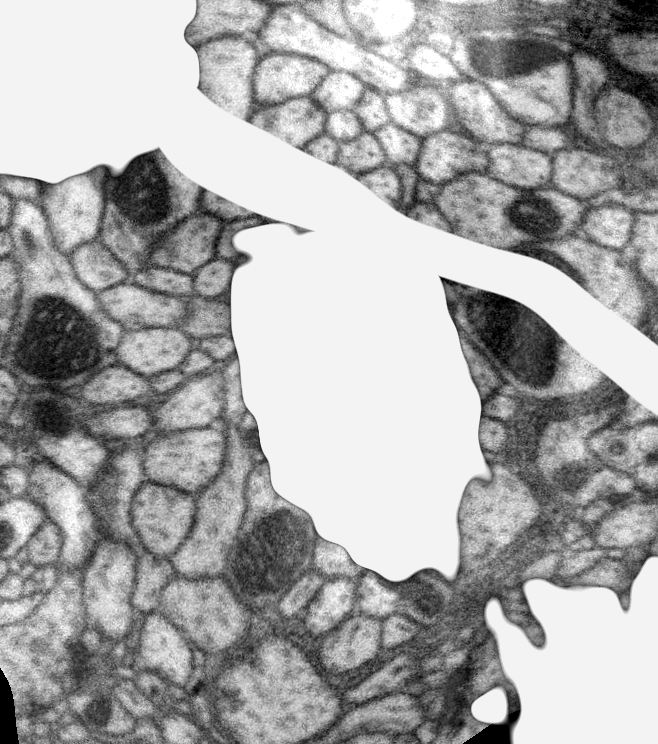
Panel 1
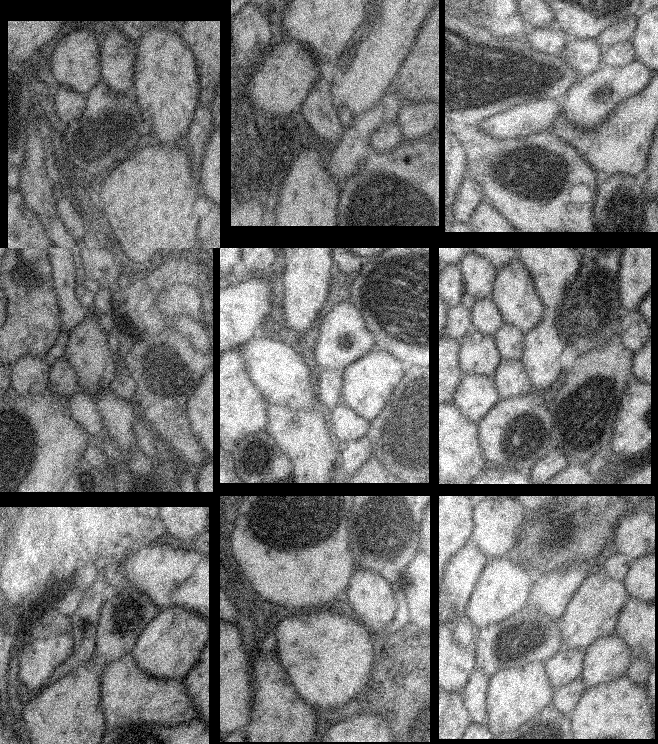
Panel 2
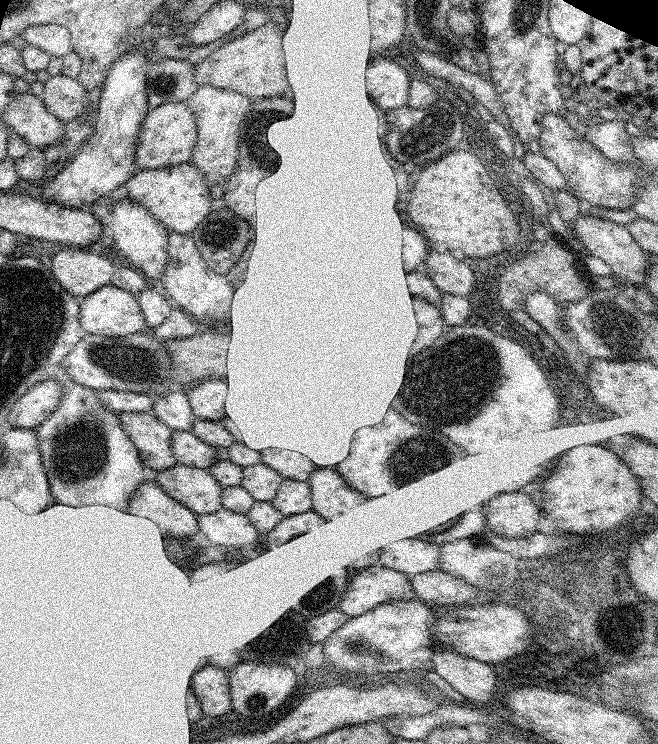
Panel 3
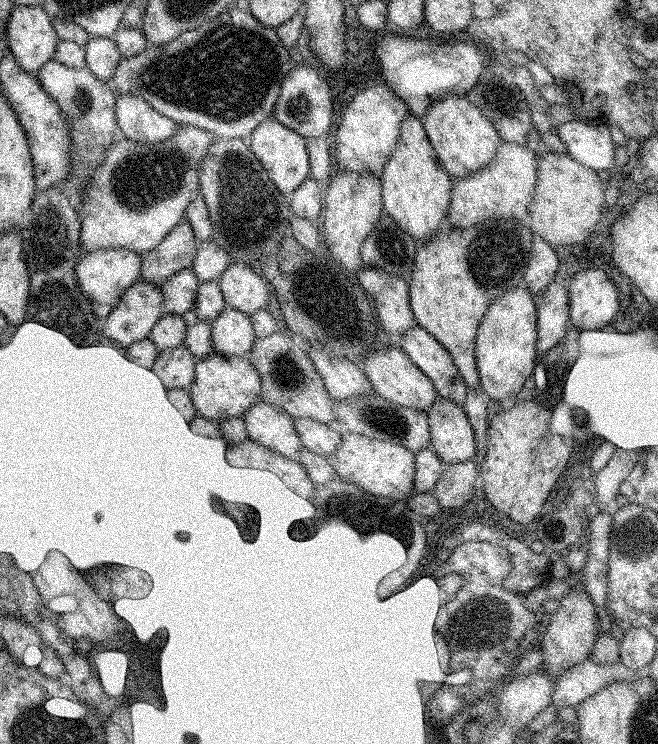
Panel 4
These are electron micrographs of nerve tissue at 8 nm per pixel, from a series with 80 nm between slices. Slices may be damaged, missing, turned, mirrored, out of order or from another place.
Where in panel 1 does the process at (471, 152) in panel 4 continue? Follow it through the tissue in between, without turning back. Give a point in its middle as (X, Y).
(164, 519)

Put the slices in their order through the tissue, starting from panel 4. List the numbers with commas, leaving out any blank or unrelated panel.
4, 2, 3, 1

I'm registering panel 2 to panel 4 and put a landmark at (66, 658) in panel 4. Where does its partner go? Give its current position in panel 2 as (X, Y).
(372, 141)

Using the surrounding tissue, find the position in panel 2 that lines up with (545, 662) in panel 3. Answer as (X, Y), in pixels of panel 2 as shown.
(268, 139)

